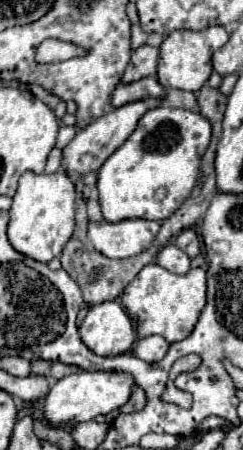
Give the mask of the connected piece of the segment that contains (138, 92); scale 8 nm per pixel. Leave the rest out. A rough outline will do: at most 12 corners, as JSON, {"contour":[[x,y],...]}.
{"contour":[[157,78],[119,84],[111,96],[115,108],[167,92]]}

